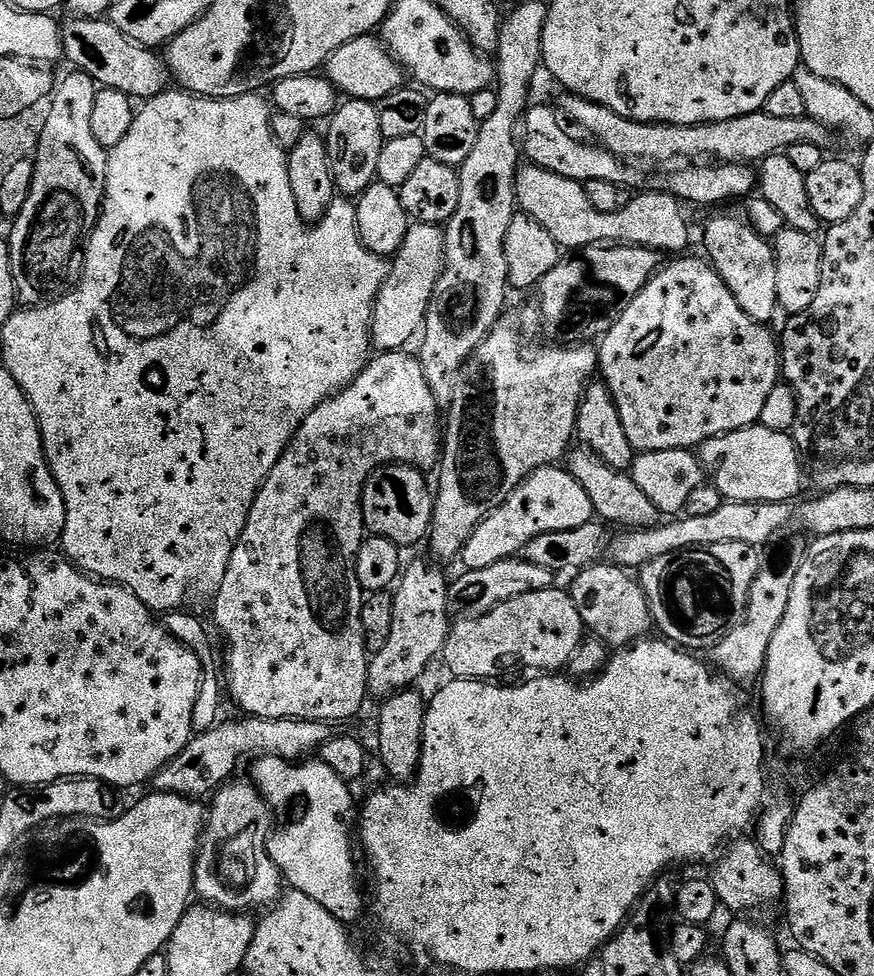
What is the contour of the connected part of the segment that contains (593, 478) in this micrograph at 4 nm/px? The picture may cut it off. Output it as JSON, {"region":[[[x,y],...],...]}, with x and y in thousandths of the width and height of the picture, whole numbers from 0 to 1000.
{"region":[[[659,457],[651,462],[648,468],[648,483],[675,506],[678,526],[688,534],[697,538],[709,537],[711,542],[722,543],[724,541],[748,541],[753,536],[753,526],[748,514],[730,502],[730,498],[724,494],[719,484],[707,484],[699,480],[680,461],[672,457]]]}

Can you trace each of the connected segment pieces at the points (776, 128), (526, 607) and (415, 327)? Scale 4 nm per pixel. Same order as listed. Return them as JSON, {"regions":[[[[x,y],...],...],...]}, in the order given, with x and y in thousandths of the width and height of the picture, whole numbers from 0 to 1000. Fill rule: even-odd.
{"regions":[[[[646,97],[646,102],[638,107],[640,114],[651,124],[656,123],[668,135],[674,135],[676,142],[686,151],[698,154],[708,164],[741,168],[769,168],[772,164],[792,166],[795,160],[810,160],[811,165],[826,168],[864,169],[878,160],[891,156],[900,157],[904,150],[913,145],[927,145],[944,154],[951,153],[953,132],[937,127],[928,119],[918,121],[881,121],[873,113],[859,115],[849,121],[835,121],[831,125],[816,127],[736,127],[729,123],[712,121],[703,113],[667,98]],[[650,119],[651,120],[650,120]],[[733,164],[733,165],[732,165]]],[[[633,600],[626,602],[625,605],[616,605],[611,609],[597,609],[596,611],[589,611],[584,613],[579,617],[574,617],[568,623],[561,624],[555,631],[538,631],[534,633],[526,633],[514,642],[513,653],[508,659],[508,667],[506,669],[506,677],[510,683],[517,688],[516,692],[518,694],[525,695],[527,697],[557,697],[559,699],[566,698],[568,693],[571,689],[581,689],[585,684],[613,684],[609,686],[617,686],[622,691],[636,691],[642,686],[649,685],[652,674],[657,670],[657,666],[661,666],[661,662],[668,657],[670,651],[670,644],[668,638],[666,637],[666,629],[661,629],[661,621],[657,621],[653,610],[649,606],[645,607],[640,600]]],[[[473,228],[462,242],[460,252],[453,257],[451,274],[445,278],[442,289],[430,306],[430,317],[426,323],[426,355],[435,361],[452,361],[468,356],[471,347],[477,347],[484,337],[485,327],[499,296],[499,290],[508,282],[508,239],[498,230]]]]}

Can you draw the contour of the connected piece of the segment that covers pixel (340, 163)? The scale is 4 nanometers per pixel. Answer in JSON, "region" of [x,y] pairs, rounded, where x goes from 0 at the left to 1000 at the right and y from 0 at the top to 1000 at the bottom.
{"region":[[[421,102],[390,106],[374,128],[373,142],[386,196],[398,203],[411,202],[430,184],[432,163],[441,141],[434,128],[431,108]]]}

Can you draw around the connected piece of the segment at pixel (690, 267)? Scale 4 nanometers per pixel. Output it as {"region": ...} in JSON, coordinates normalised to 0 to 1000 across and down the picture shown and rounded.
{"region":[[[786,262],[770,265],[773,266],[770,270],[761,269],[747,283],[745,289],[705,325],[700,337],[684,352],[685,384],[707,416],[707,428],[712,428],[712,436],[716,440],[716,449],[721,449],[721,457],[729,464],[776,461],[777,459],[796,461],[802,455],[817,451],[822,447],[828,447],[832,443],[843,443],[850,439],[862,438],[870,429],[872,416],[876,416],[876,408],[881,408],[881,400],[888,398],[895,385],[895,362],[882,335],[863,330],[858,326],[858,322],[854,322],[854,318],[849,318],[849,314],[844,314],[840,301],[835,301],[831,289],[826,289],[826,285],[809,265],[795,266],[794,263]]]}

